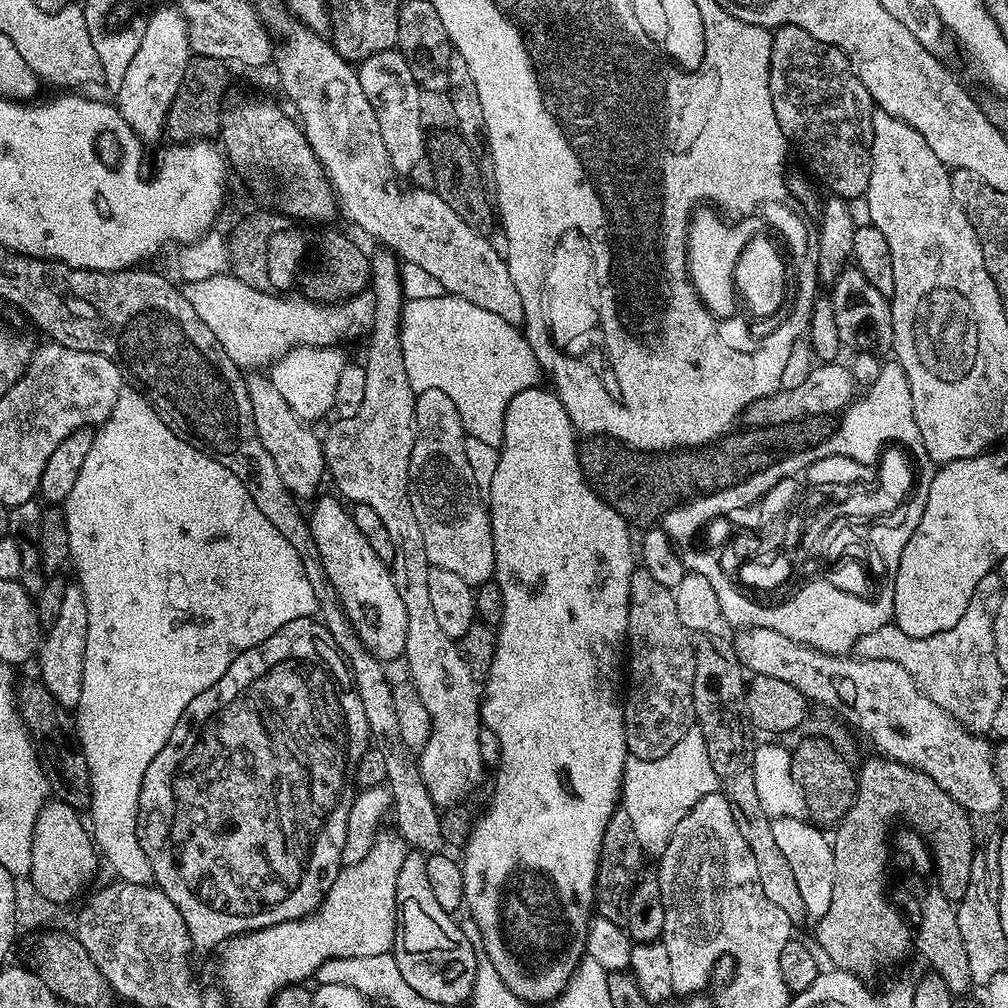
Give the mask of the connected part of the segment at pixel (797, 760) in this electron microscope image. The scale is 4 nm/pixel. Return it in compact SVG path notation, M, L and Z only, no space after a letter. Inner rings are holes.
M808 736L805 740L798 741L796 748L791 749L791 755L791 773L802 790L807 815L820 826L839 824L856 801L857 769L853 765L851 768L847 758L830 741L823 740L820 736Z

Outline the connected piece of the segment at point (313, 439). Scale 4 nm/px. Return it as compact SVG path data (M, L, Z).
M249 375L247 382L250 406L254 406L254 426L258 430L258 438L262 438L262 446L266 446L270 458L274 458L274 466L278 466L278 474L282 474L282 482L288 491L301 501L308 499L311 501L321 491L320 483L326 480L324 446L321 437L318 432L316 436L315 430L312 429L315 427L300 420L298 414L294 414L294 410L286 406L286 398L282 398L282 394L274 390L271 379L267 375Z

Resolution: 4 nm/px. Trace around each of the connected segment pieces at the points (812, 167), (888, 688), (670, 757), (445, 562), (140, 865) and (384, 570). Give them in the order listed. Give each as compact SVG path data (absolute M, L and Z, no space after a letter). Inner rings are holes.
M784 24L772 32L768 81L778 126L784 139L795 151L797 148L801 158L808 163L807 171L817 181L820 179L829 188L827 191L831 195L840 196L847 202L861 199L870 186L874 105L870 90L862 86L858 74L852 69L852 63L848 61L847 54L826 42L818 42L818 38L814 38L814 34L806 34L802 26Z
M745 627L737 632L740 633L734 636L734 647L741 666L749 673L790 682L813 705L833 708L846 723L872 739L877 753L930 774L973 817L988 816L1003 806L1006 795L995 774L993 745L988 745L983 735L969 732L945 708L926 698L898 662L862 660L855 654L831 656L794 642L794 638L786 638L786 634L778 634L773 628Z
M693 726L689 732L666 754L657 760L643 760L629 756L624 762L624 781L620 787L622 810L630 814L634 834L649 857L658 858L666 850L678 822L706 798L717 791L714 766L710 766L710 754L706 750L706 738L702 730Z
M426 390L416 398L416 441L410 454L408 471L408 493L410 506L414 506L414 518L418 518L418 530L422 530L422 542L426 542L426 558L429 565L442 570L451 570L468 584L479 586L489 583L495 577L494 538L492 519L488 517L485 497L474 480L474 473L467 462L464 451L466 433L456 404L446 398L442 390Z
M135 392L133 396L124 396L118 394L118 402L114 402L114 410L110 410L110 418L106 418L104 423L99 425L94 432L94 446L90 446L90 454L86 454L86 462L82 462L82 470L78 474L78 478L74 482L74 490L70 490L70 494L64 499L62 511L64 521L66 522L66 534L68 535L68 555L70 557L71 567L76 567L75 579L78 581L84 601L86 602L86 650L84 651L84 665L82 666L82 694L80 695L80 703L74 712L74 731L76 739L80 741L80 749L86 754L86 766L90 774L90 782L92 783L92 803L90 805L90 813L92 812L92 822L90 821L90 833L95 841L95 847L98 849L99 855L117 872L119 879L125 884L147 884L153 883L154 877L152 874L152 863L150 858L146 858L146 854L140 845L140 839L136 833L136 811L138 810L138 798L142 794L142 778L146 774L146 766L150 766L150 762L154 758L154 754L158 754L158 750L162 750L162 746L166 746L166 742L170 738L170 734L174 730L174 726L182 718L182 714L186 710L186 706L190 706L190 702L194 702L194 698L198 698L198 694L202 694L202 690L210 690L210 686L214 686L214 682L218 682L226 674L226 670L238 658L238 654L242 654L246 650L250 650L254 646L258 646L266 638L270 638L270 634L274 634L282 626L286 626L286 622L304 622L309 619L317 611L316 600L314 598L313 587L310 586L309 579L306 578L306 572L303 570L302 560L294 550L294 547L284 540L282 534L278 534L278 530L269 528L268 520L260 520L260 524L256 524L256 520L212 520L212 524L208 524L208 520L200 520L200 512L196 512L196 508L200 508L200 504L196 504L196 496L192 498L192 484L196 484L196 472L200 472L200 488L198 490L198 498L200 494L208 488L208 492L212 492L212 496L216 496L216 500L220 502L228 502L228 508L234 508L232 500L240 500L240 508L252 508L256 503L254 498L248 492L248 487L234 475L230 470L226 470L226 466L222 466L222 462L218 462L214 457L208 455L207 452L200 452L198 449L189 447L187 450L182 450L182 444L172 444L168 456L154 456L154 424L152 424L152 416L156 409L151 407L145 396L141 396L139 392ZM190 460L200 460L200 464L192 464L192 468L188 468L186 472L186 464Z
M335 495L323 496L311 505L312 516L310 512L308 528L313 532L322 564L337 591L340 604L359 638L377 659L389 662L395 656L403 657L406 606L402 606L402 598L398 598L398 586L392 577L392 569L382 562L382 558L378 558L378 554L374 554L370 542L362 538L362 530L358 530L349 505Z

